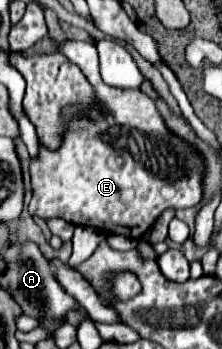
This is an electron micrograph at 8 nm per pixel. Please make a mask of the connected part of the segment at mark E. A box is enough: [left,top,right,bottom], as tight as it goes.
[28,40,206,240]

